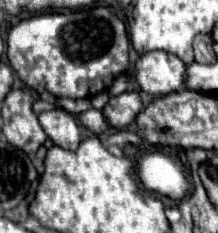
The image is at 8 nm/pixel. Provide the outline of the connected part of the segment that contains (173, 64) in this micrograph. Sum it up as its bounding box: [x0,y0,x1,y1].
[135,50,185,96]

